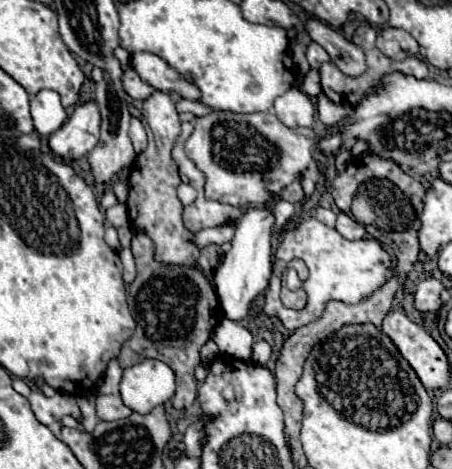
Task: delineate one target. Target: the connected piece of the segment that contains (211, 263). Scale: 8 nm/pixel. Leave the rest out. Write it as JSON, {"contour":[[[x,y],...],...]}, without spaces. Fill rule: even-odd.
{"contour":[[[207,246],[207,248],[201,250],[201,258],[199,258],[197,264],[199,264],[199,268],[201,268],[207,276],[211,276],[213,270],[217,268],[217,264],[219,264],[219,258],[221,258],[219,248],[217,248],[217,246]]]}

